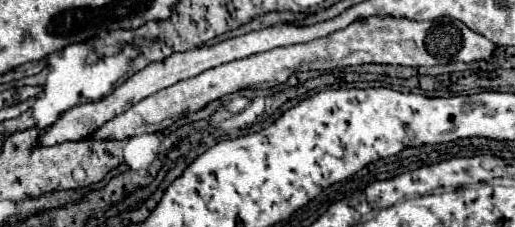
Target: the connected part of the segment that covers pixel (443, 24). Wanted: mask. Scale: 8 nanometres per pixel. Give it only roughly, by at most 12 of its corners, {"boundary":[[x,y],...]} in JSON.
{"boundary":[[356,20],[168,86],[88,138],[162,132],[302,70],[492,56],[460,20]]}

